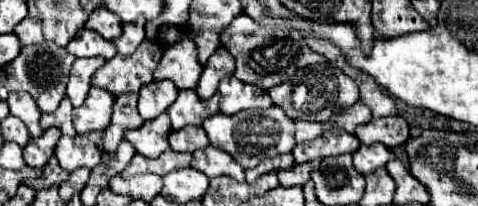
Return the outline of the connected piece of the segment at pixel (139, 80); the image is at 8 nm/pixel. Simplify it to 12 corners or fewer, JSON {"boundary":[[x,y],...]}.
{"boundary":[[157,39],[115,55],[95,71],[93,85],[115,95],[153,81],[163,55]]}

